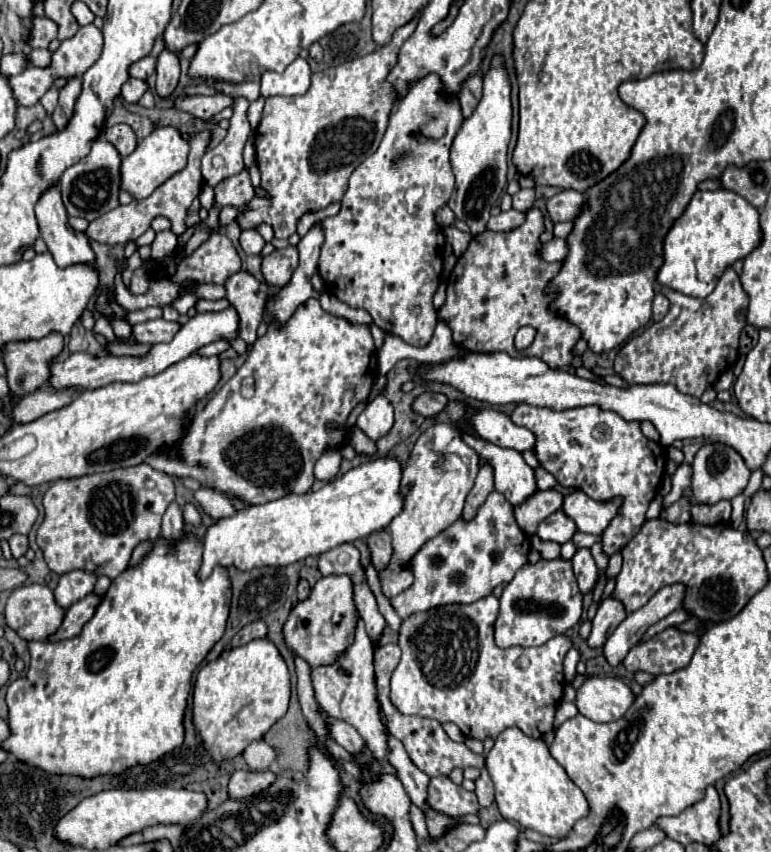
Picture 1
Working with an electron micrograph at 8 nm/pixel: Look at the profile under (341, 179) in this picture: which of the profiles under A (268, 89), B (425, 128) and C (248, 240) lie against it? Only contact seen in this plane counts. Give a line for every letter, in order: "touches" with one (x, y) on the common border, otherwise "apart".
A: touches (293, 95)
B: touches (369, 155)
C: touches (247, 229)

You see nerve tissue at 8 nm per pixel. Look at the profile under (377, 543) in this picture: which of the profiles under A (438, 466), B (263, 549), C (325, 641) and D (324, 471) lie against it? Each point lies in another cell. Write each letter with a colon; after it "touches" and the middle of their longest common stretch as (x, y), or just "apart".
A: touches (391, 550)
B: touches (376, 531)
C: apart
D: apart

